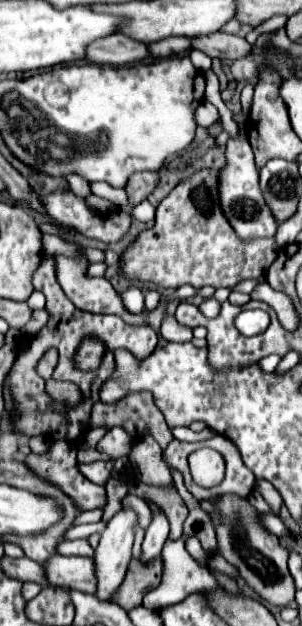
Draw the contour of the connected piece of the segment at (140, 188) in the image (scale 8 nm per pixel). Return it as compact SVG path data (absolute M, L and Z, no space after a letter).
M139 172L137 176L131 176L131 178L129 178L129 184L125 186L131 202L137 204L137 202L145 200L147 194L153 192L157 180L159 180L157 172Z

